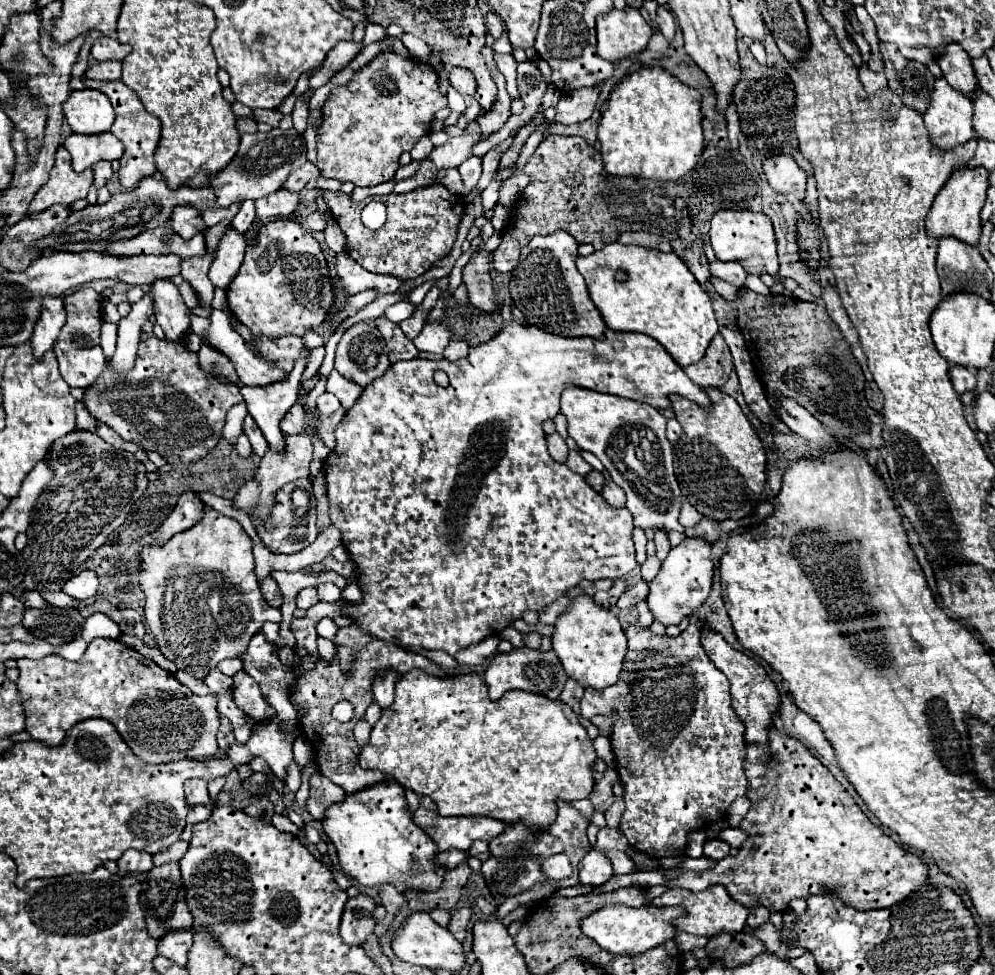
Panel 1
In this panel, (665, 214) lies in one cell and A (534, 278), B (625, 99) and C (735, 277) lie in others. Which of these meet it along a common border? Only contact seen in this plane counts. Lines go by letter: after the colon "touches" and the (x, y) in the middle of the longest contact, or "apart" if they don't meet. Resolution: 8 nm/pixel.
A: touches (544, 235)
B: touches (625, 176)
C: touches (709, 269)

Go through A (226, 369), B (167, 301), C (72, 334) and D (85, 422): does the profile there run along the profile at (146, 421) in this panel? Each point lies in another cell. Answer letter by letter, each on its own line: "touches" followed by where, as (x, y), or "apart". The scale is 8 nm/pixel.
A: touches (202, 368)
B: touches (173, 343)
C: touches (96, 378)
D: touches (88, 412)

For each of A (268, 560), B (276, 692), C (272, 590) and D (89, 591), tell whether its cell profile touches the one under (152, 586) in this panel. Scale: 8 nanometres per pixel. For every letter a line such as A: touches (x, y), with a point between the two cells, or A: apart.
A: touches (254, 562)
B: touches (248, 642)
C: touches (265, 599)
D: apart

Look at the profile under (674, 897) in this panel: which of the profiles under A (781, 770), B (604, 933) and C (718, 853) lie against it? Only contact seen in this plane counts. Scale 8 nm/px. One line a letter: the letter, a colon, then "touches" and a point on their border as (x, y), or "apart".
A: touches (710, 886)
B: touches (672, 905)
C: apart

